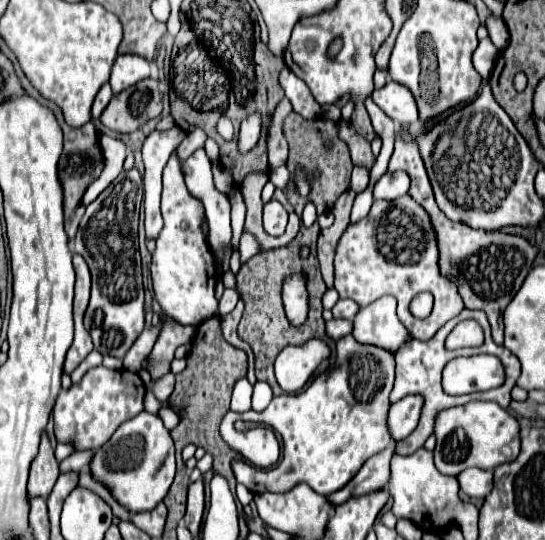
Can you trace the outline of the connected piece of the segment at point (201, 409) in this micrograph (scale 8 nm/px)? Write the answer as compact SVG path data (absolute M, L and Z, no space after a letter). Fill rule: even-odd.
M211 317L205 323L197 327L197 335L193 339L193 349L187 355L187 367L177 375L175 391L169 397L169 407L179 415L179 425L171 431L171 437L175 441L177 451L189 443L203 447L205 451L213 453L215 457L215 469L221 473L227 481L229 487L235 489L235 477L229 467L229 461L237 457L237 451L233 451L221 437L219 425L221 417L229 409L229 397L233 391L233 385L247 375L247 355L243 349L237 349L229 345L221 337L221 327L219 327L219 317Z

